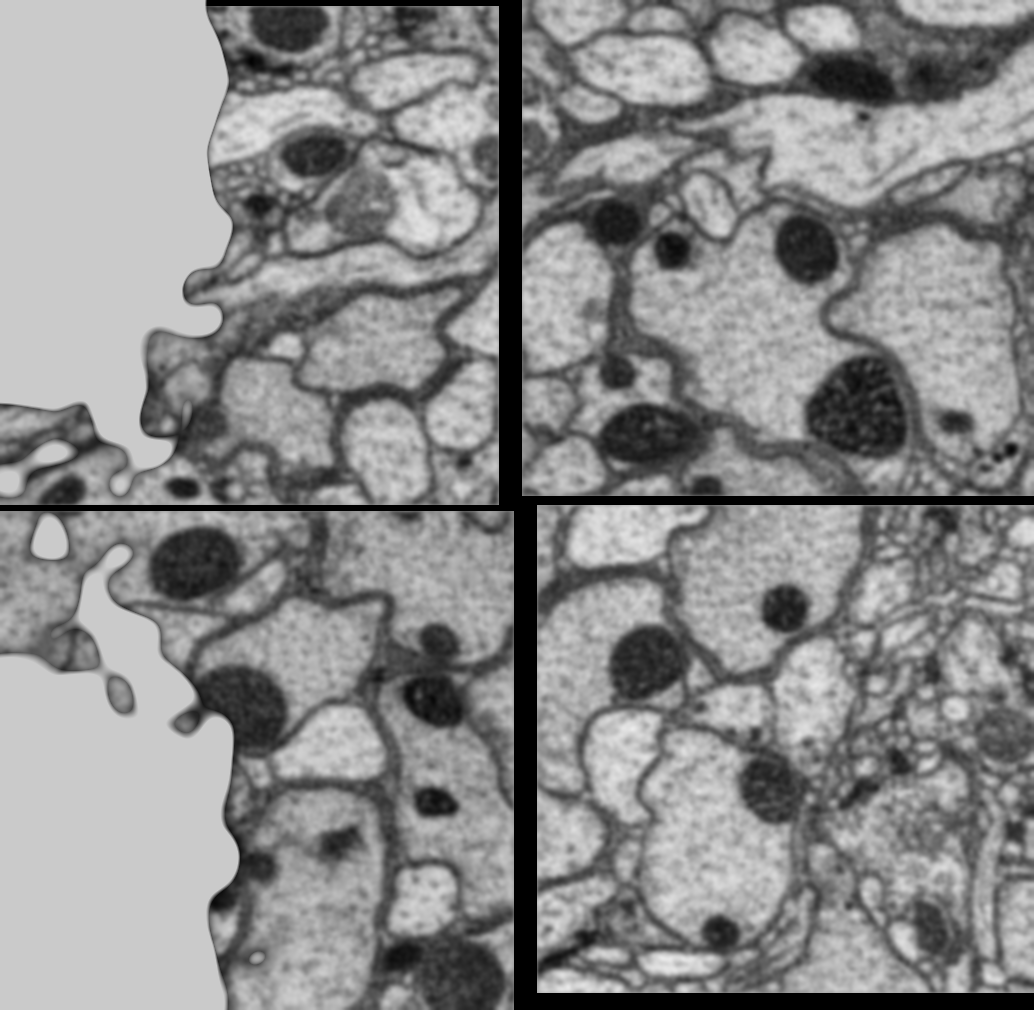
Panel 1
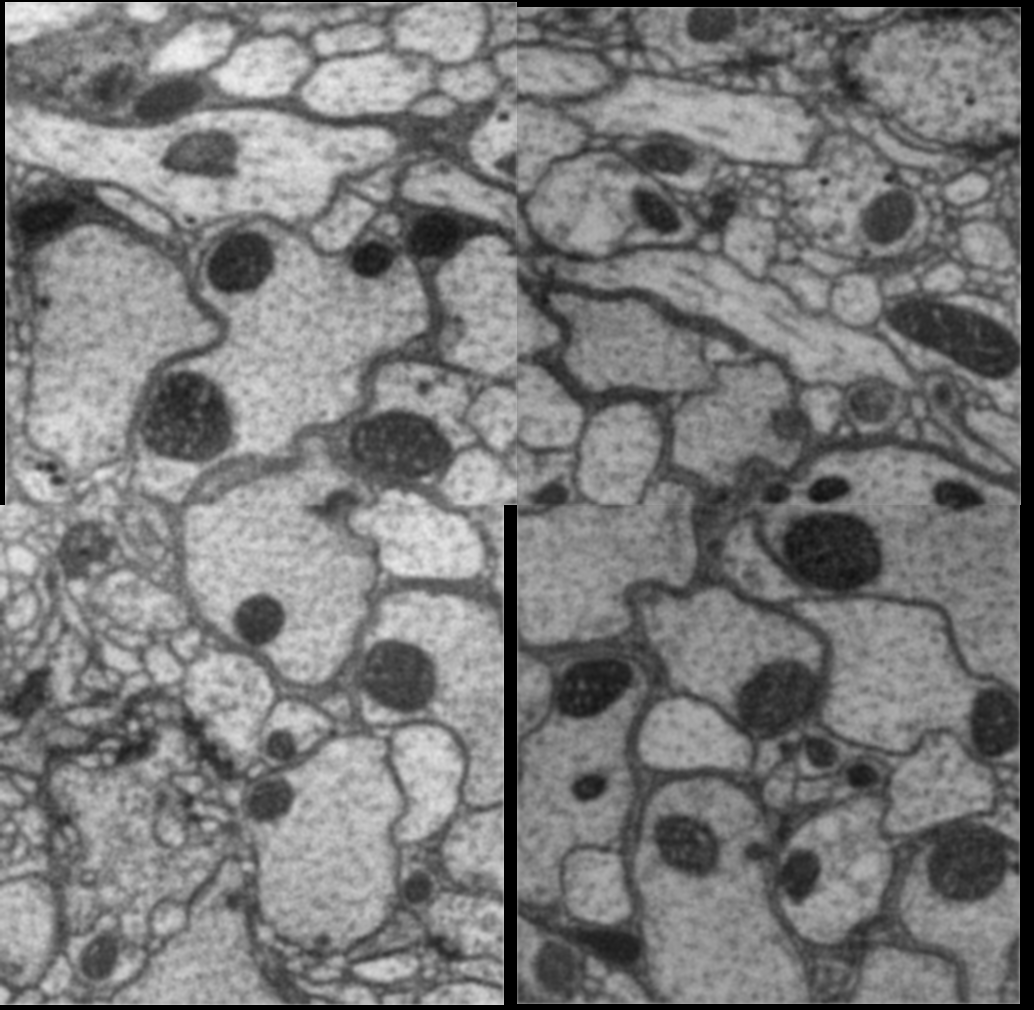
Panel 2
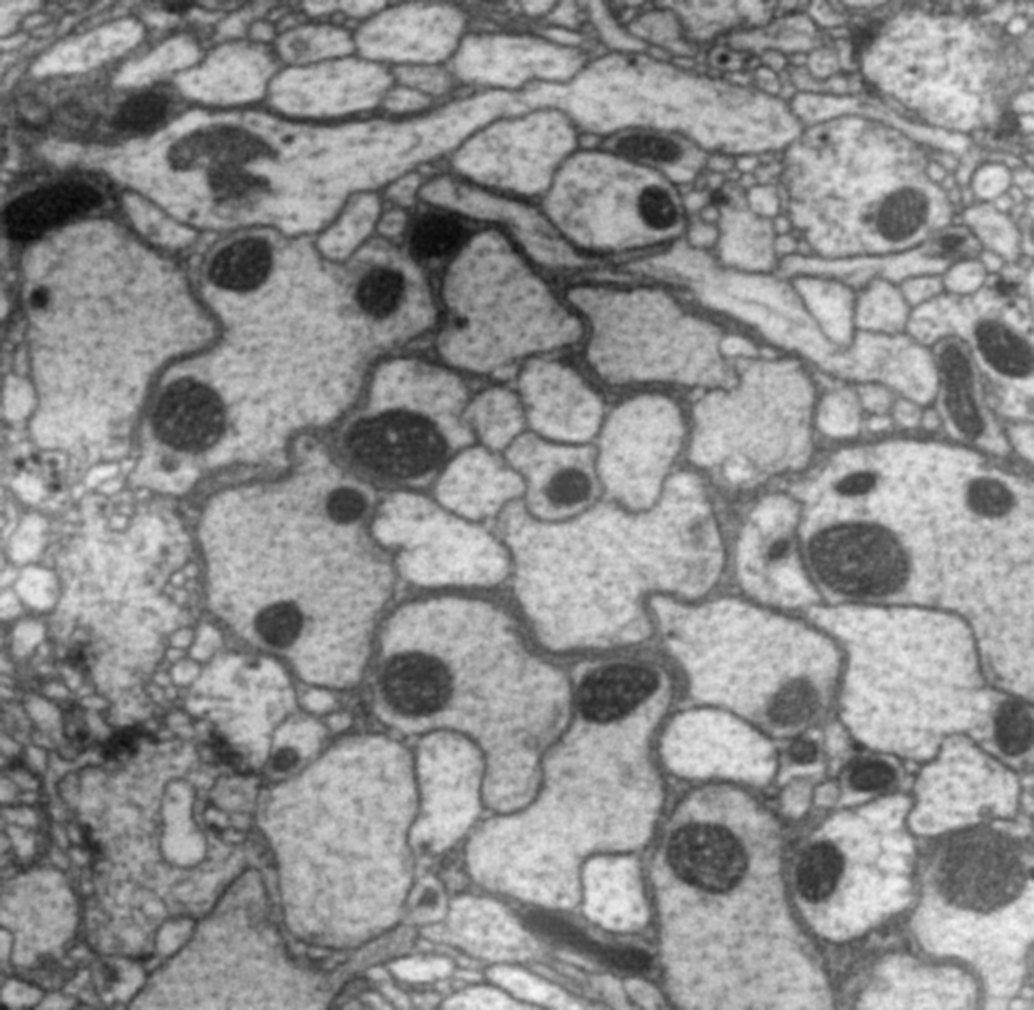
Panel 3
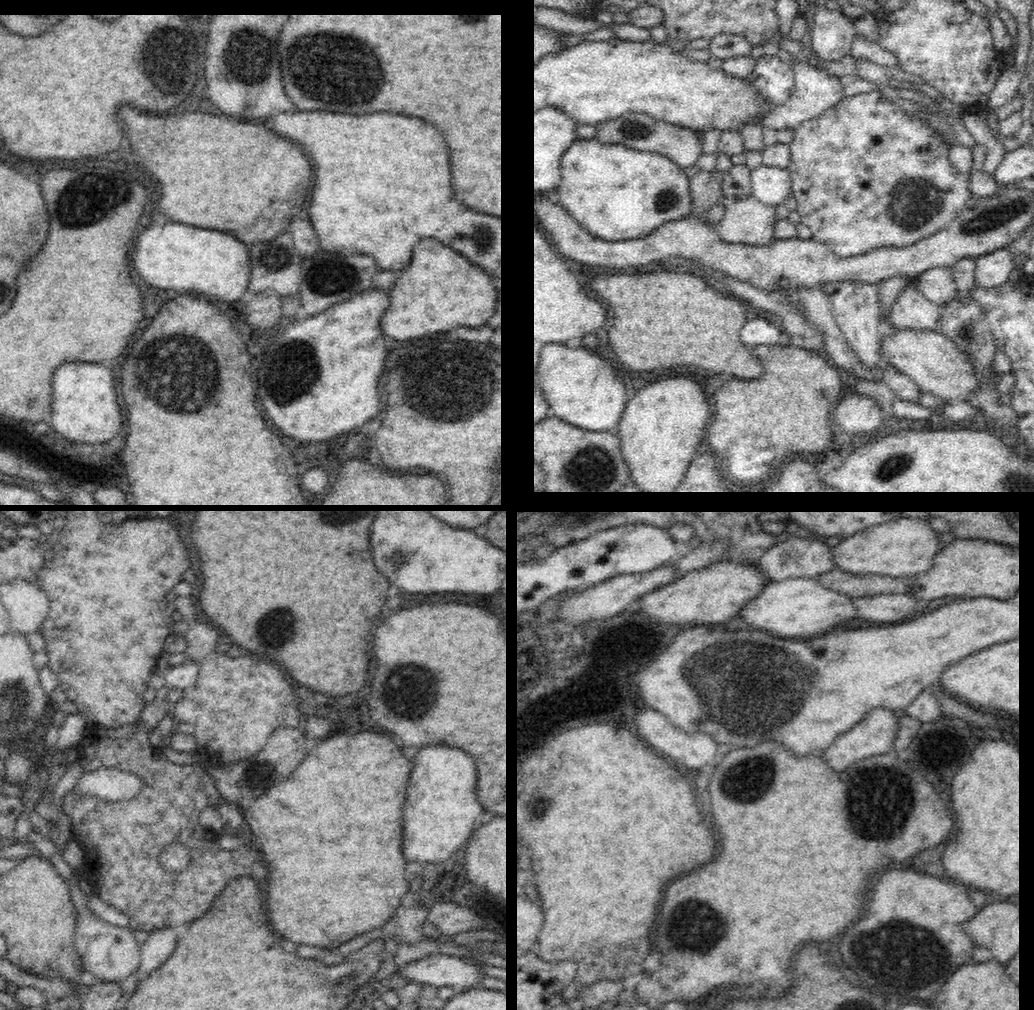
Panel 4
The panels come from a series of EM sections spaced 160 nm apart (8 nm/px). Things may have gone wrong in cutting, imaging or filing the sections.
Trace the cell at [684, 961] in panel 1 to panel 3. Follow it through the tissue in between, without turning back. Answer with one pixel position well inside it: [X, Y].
[415, 968]

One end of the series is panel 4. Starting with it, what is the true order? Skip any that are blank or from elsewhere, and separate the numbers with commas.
4, 3, 2, 1

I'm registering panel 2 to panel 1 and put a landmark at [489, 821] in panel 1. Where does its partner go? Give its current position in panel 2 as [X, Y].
[527, 808]

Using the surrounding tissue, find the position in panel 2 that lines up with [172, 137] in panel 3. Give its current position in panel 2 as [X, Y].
[177, 139]

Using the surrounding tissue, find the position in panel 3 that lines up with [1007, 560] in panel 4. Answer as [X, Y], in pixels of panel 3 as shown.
[506, 49]

